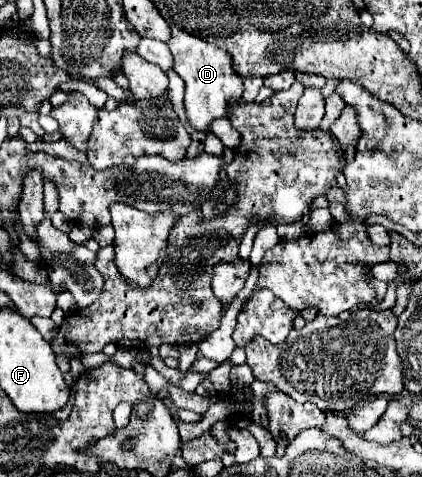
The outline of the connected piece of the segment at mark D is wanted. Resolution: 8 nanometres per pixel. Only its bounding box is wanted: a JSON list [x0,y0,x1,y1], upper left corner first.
[169,28,243,130]

